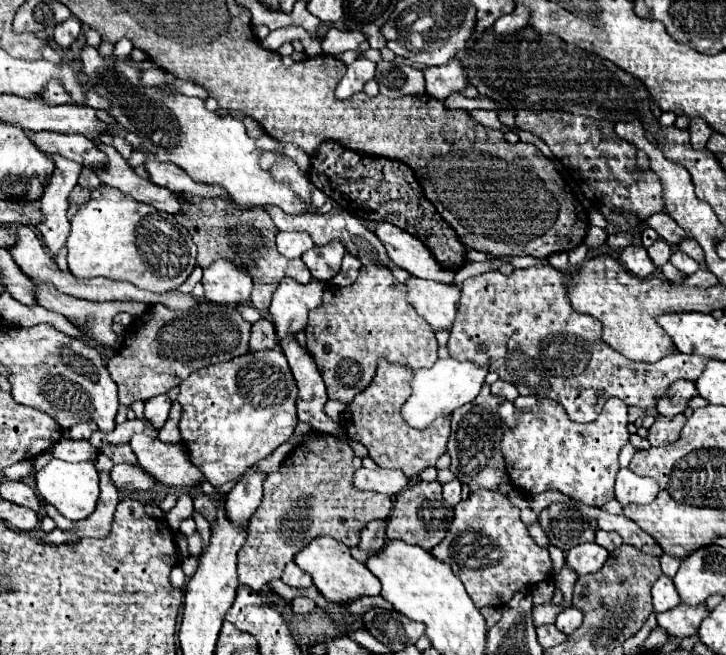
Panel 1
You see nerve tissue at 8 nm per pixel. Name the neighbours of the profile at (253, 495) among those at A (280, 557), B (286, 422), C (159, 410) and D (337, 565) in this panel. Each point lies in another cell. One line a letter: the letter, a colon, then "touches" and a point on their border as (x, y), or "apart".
A: touches (260, 502)
B: touches (243, 473)
C: apart
D: apart

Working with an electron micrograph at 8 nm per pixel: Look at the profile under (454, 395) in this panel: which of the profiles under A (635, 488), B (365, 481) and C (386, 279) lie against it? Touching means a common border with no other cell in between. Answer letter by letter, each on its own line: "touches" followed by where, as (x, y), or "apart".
A: apart
B: apart
C: touches (427, 367)

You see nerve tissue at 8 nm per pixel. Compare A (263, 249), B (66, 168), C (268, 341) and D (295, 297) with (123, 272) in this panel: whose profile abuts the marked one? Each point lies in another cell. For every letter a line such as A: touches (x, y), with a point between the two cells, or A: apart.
A: touches (189, 234)
B: touches (69, 233)
C: apart
D: apart

